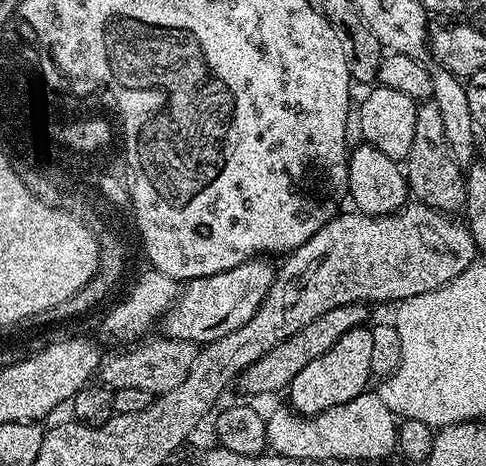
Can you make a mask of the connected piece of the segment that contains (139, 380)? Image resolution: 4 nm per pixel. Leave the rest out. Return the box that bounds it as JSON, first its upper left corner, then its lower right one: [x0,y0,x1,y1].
[99,338,197,397]

